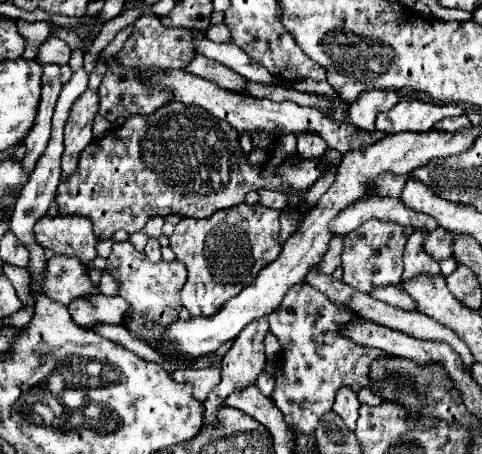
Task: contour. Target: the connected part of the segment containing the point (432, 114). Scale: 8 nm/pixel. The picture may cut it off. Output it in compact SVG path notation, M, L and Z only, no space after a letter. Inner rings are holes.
M401 100L395 108L381 112L375 128L387 134L395 132L427 132L435 122L447 116L461 116L463 104L427 104L419 100Z

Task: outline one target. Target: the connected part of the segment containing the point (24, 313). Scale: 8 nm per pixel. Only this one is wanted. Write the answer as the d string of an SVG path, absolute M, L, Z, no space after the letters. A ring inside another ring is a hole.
M21 309L15 314L9 315L3 319L4 326L24 328L30 322L33 317L33 312L25 309Z

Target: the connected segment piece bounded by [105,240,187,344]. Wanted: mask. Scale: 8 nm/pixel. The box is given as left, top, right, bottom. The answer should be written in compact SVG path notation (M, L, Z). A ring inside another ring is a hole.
M125 240L113 244L105 270L119 282L119 296L123 296L129 302L131 316L127 316L125 326L137 340L147 344L147 340L155 340L155 336L163 336L163 328L167 328L171 320L179 318L179 310L183 308L179 304L179 292L187 282L187 268L177 260L149 262L145 254L137 252L131 246L131 242Z

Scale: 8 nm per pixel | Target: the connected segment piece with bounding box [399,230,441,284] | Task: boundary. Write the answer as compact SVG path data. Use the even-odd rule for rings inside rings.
M415 230L415 232L409 236L409 240L407 240L407 248L405 248L405 254L403 254L403 260L405 260L403 280L401 280L399 284L407 282L407 280L413 280L413 278L417 278L417 276L423 276L423 274L427 274L427 276L439 276L439 274L441 274L439 264L437 264L429 254L423 252L423 238L425 238L425 236L427 236L425 230Z

